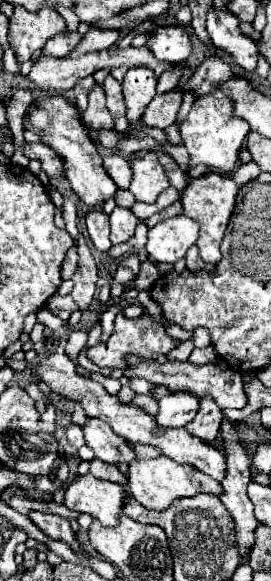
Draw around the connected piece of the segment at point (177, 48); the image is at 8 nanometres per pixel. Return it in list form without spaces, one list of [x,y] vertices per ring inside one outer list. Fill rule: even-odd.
[[[156,26],[146,34],[146,46],[158,60],[178,64],[190,56],[190,38],[184,26]]]

